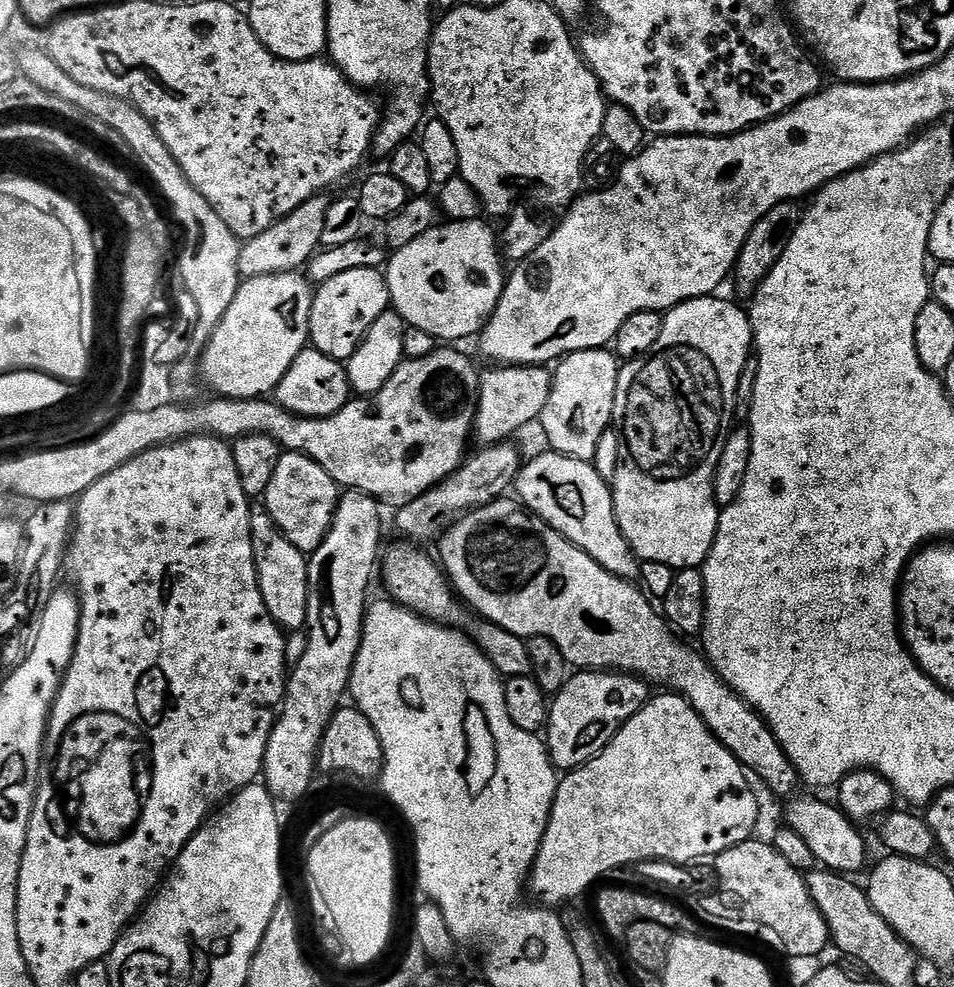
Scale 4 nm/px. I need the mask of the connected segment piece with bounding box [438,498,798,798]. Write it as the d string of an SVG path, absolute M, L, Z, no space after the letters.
M501 498L472 509L467 516L457 519L439 539L439 563L459 597L474 611L481 612L484 615L481 617L487 623L497 624L510 634L525 638L550 638L550 642L562 650L565 660L573 669L615 670L635 674L652 686L669 684L672 687L669 689L692 705L692 709L704 720L704 725L731 750L738 763L744 765L757 781L760 779L776 796L791 797L797 791L796 767L768 729L768 723L720 678L703 651L696 649L695 652L683 644L685 641L673 631L643 587L607 572L590 554L584 553L552 529L519 499L508 499Z

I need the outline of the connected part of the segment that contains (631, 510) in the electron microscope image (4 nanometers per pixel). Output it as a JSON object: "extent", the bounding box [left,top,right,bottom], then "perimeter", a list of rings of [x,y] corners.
{"extent":[610,295,754,570],"perimeter":[[[719,295],[699,296],[697,300],[686,300],[677,304],[675,308],[667,309],[664,316],[662,334],[658,342],[646,354],[642,354],[637,360],[629,360],[621,367],[616,397],[614,398],[614,410],[612,411],[612,424],[618,436],[618,466],[617,472],[610,481],[613,510],[616,511],[616,522],[621,528],[622,535],[632,548],[632,551],[641,561],[662,562],[662,566],[681,570],[686,568],[699,569],[710,550],[714,546],[714,538],[718,530],[721,509],[714,498],[712,483],[714,482],[714,470],[718,466],[718,458],[722,454],[724,444],[728,440],[728,433],[734,427],[736,420],[736,391],[738,390],[738,378],[746,366],[746,362],[754,352],[754,337],[752,335],[752,321],[749,313],[744,312],[736,304],[728,300],[719,300]]]}

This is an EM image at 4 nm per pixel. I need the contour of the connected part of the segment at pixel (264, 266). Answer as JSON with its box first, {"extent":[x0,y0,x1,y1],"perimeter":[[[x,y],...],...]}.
{"extent":[240,195,327,278],"perimeter":[[[327,195],[312,196],[298,210],[282,216],[262,234],[243,241],[240,249],[240,275],[244,278],[262,278],[266,274],[282,274],[303,269],[308,261],[321,251],[322,230],[326,226]]]}

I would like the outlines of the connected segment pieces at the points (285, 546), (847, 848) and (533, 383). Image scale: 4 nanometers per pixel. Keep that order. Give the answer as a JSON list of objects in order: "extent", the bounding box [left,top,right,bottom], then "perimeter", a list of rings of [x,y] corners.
[{"extent":[250,511,309,629],"perimeter":[[[253,511],[250,530],[258,582],[270,618],[274,618],[274,622],[280,625],[281,629],[303,629],[308,623],[309,557],[300,552],[298,546],[294,546],[294,542],[285,538],[282,530],[278,530],[274,518],[270,518],[270,514],[266,511]]]},{"extent":[787,796,869,874],"perimeter":[[[799,796],[787,801],[787,827],[792,828],[794,834],[802,834],[806,846],[810,846],[814,853],[817,865],[841,874],[856,874],[852,872],[858,871],[869,859],[866,836],[860,833],[863,831],[835,803],[827,804],[826,801],[815,800],[812,796]]]},{"extent":[474,366,553,446],"perimeter":[[[492,366],[480,378],[480,401],[476,407],[474,436],[484,446],[503,444],[513,439],[519,428],[539,421],[550,398],[553,373],[544,366]]]}]

